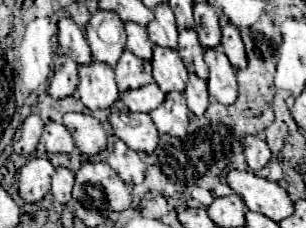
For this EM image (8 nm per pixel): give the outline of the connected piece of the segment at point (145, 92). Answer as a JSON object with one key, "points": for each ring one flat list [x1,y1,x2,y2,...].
{"points":[[151,82,151,84,147,84,147,86,137,88,137,90,123,92,123,94,121,94,121,100,123,100,123,104,125,104,131,112,145,112,145,114,149,114,151,110,155,110,157,106,163,104,165,94,159,90,159,86,157,86,155,82]]}

